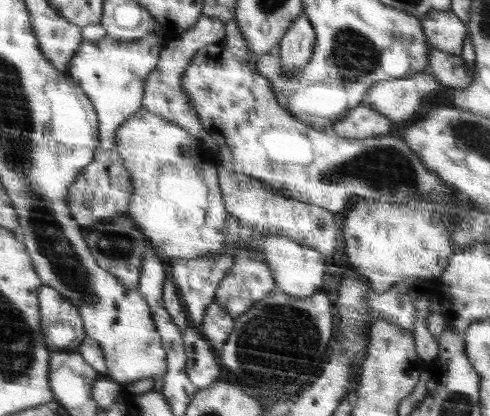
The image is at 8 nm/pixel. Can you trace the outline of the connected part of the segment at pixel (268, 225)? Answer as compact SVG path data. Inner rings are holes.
M219 169L218 174L225 210L239 219L245 230L280 234L326 255L336 252L339 229L335 226L334 213L317 205L279 195L269 185L265 187L263 181L249 177L245 173L235 172L233 169Z

